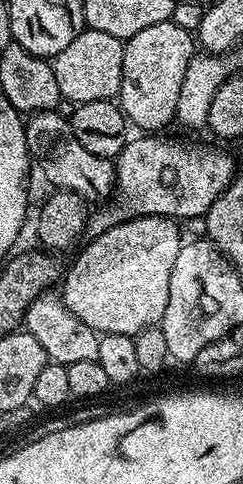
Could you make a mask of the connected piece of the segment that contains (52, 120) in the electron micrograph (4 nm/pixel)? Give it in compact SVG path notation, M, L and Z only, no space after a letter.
M41 110L38 114L28 115L25 122L25 135L30 159L35 163L36 169L37 166L41 169L41 174L50 182L50 187L75 192L89 204L104 203L114 193L117 184L114 159L100 158L87 152L87 148L83 148L83 144L79 144L79 140L75 140L73 129L69 126L69 119L59 116L56 110Z

